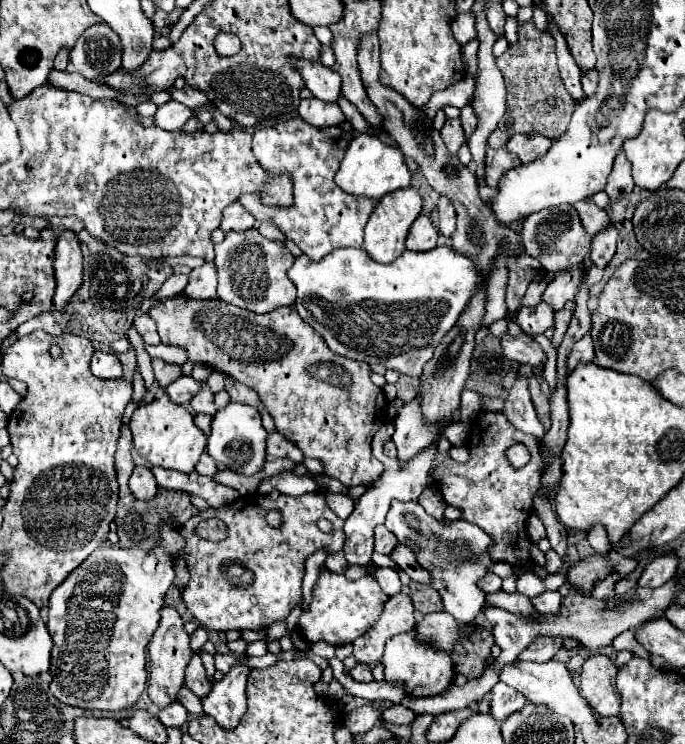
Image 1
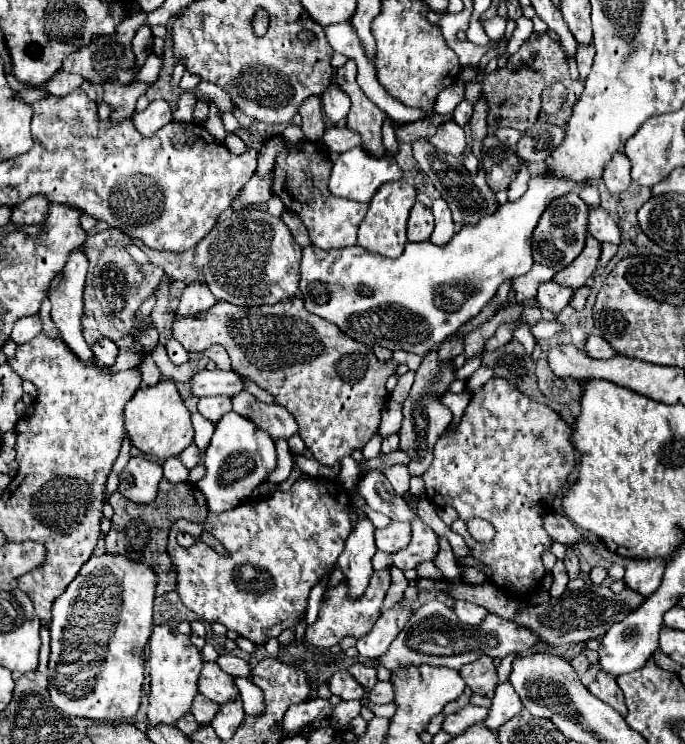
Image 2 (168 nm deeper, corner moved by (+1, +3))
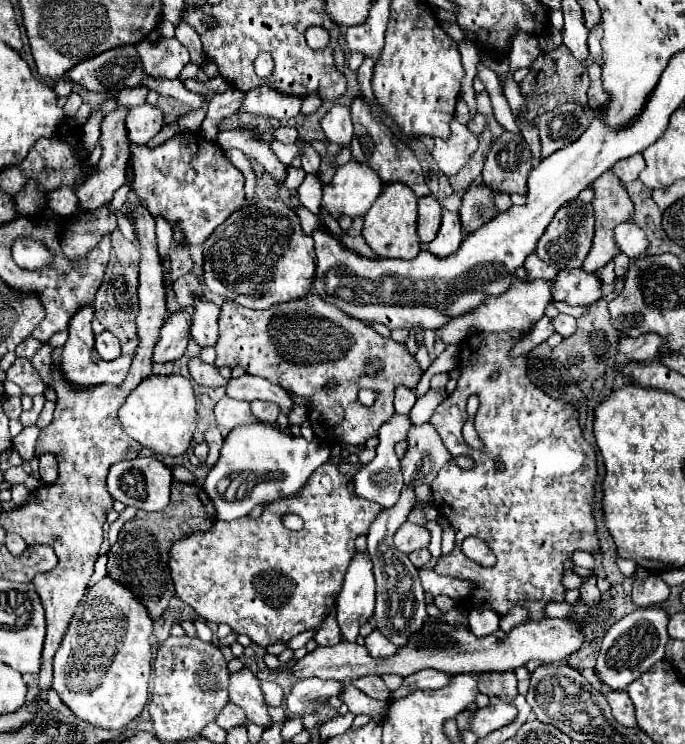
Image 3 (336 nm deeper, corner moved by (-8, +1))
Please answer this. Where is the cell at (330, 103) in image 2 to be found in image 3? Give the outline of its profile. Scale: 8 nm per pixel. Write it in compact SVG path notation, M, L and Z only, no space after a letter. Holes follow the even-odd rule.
M335 105L321 121L325 137L341 147L347 147L353 137L353 123L349 117L349 107Z

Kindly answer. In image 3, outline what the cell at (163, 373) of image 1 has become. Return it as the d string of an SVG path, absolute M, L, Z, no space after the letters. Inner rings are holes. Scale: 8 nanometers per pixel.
M201 359L189 361L189 373L191 373L191 379L203 387L225 387L227 385L227 379L219 375L219 369L215 365L203 363Z

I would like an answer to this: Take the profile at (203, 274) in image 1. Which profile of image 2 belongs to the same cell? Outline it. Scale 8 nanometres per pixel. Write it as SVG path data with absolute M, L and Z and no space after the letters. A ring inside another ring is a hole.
M192 281L186 285L186 289L180 295L180 305L178 305L178 313L180 315L196 315L200 311L210 309L216 303L214 295L210 293L210 289L206 287L206 283L202 281Z

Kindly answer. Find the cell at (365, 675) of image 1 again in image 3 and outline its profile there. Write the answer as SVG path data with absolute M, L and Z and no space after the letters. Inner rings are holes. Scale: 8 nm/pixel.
M365 675L365 677L359 677L357 681L353 681L353 685L355 685L357 689L361 689L365 695L373 697L373 699L387 701L389 695L391 695L379 675Z

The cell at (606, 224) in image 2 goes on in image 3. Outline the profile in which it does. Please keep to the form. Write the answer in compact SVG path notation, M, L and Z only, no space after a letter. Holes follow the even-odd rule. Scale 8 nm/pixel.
M627 221L615 227L615 241L629 259L637 259L649 249L649 239L645 231L637 227L633 221Z

